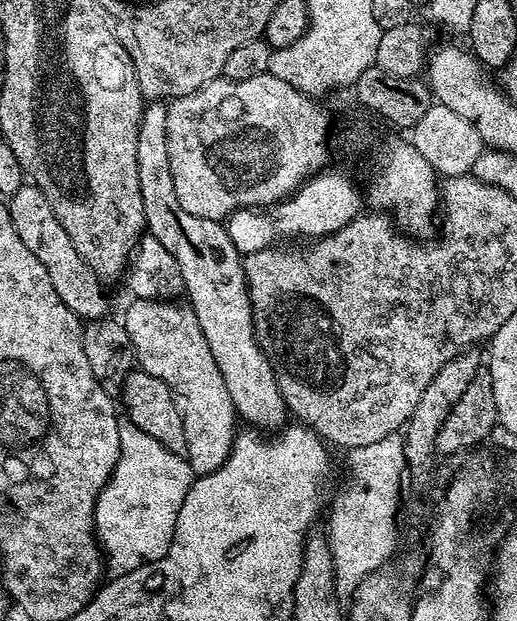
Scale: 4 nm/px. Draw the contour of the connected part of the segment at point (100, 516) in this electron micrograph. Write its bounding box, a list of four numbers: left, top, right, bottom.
[94,419,196,575]

